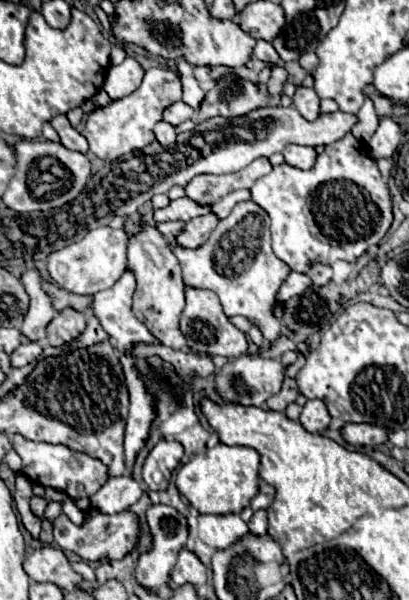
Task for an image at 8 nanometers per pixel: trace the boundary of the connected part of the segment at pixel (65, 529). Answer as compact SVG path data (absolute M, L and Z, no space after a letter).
M78 498L74 504L84 512L84 522L74 524L64 512L52 520L54 540L62 550L78 554L82 560L122 560L130 554L140 540L140 520L132 510L122 510L118 514L102 514L92 506L90 498Z

